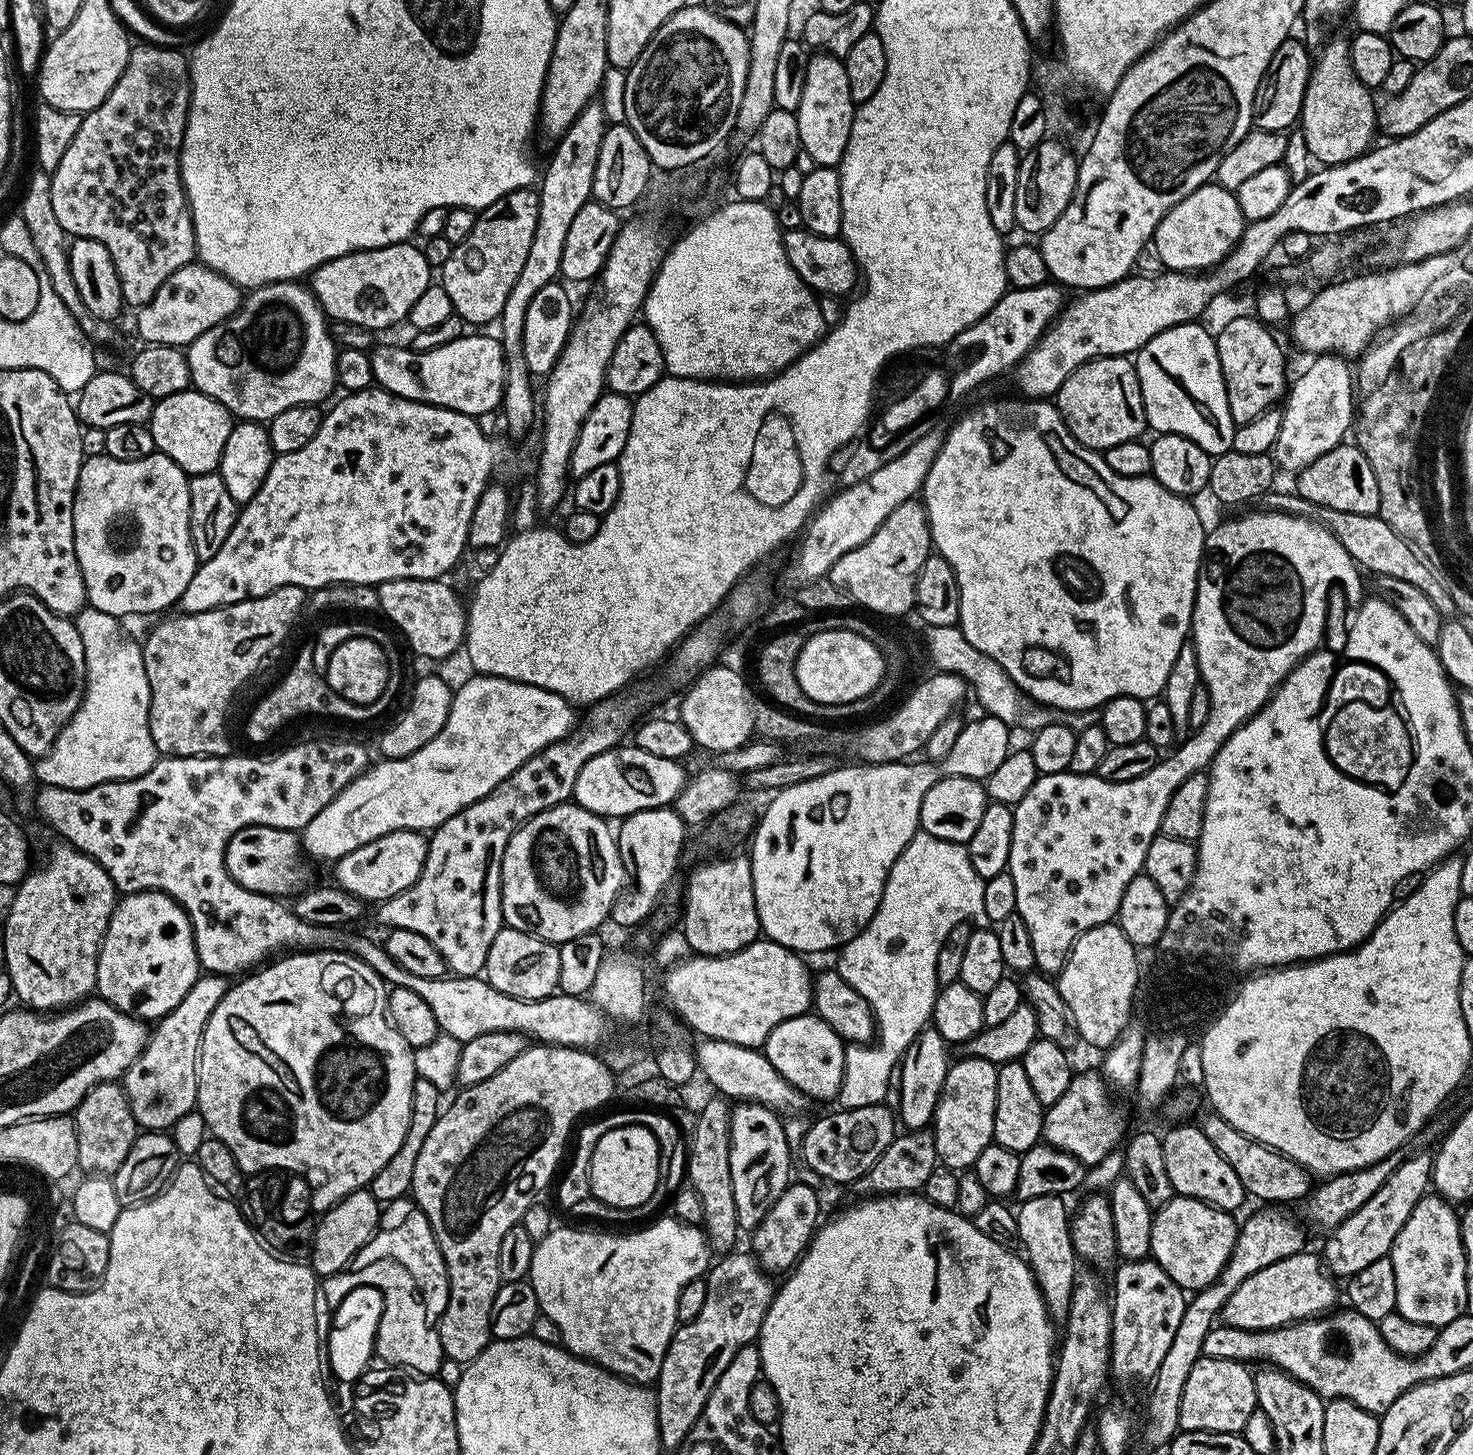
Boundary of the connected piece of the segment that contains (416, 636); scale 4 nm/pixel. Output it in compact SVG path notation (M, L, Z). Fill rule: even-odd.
M387 580L376 588L380 599L380 612L392 619L392 624L408 639L408 644L420 656L428 660L444 660L456 651L461 651L466 640L466 604L456 597L456 592L450 585L438 580Z

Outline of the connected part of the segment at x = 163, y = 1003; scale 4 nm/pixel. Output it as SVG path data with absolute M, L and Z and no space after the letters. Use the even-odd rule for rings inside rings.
M129 892L117 903L98 954L95 991L99 999L137 1020L158 1022L186 998L190 986L201 974L192 923L177 900L161 892Z

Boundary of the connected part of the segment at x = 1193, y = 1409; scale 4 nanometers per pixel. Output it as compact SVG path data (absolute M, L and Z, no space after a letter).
M1204 1356L1196 1361L1186 1378L1180 1402L1180 1425L1186 1432L1243 1433L1250 1414L1257 1411L1256 1382L1239 1360L1216 1360Z

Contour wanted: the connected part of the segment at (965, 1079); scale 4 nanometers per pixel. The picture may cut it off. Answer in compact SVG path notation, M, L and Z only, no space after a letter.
M971 1058L972 1060L960 1060L949 1067L944 1079L944 1089L940 1091L940 1101L936 1104L934 1117L934 1143L937 1157L952 1170L968 1170L973 1167L982 1154L982 1150L993 1143L992 1127L994 1126L994 1114L996 1113L996 1074L997 1065L987 1058Z

